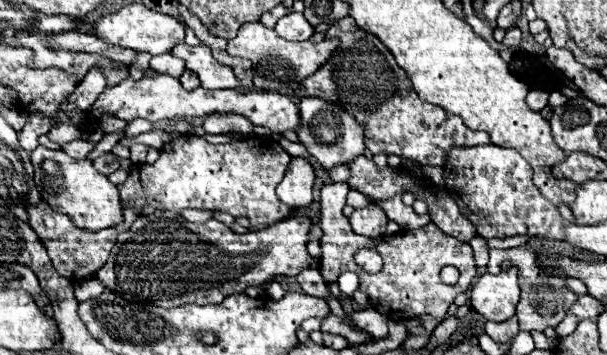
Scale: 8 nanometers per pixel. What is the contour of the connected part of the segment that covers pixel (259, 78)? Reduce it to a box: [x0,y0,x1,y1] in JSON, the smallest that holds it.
[226,22,338,90]

